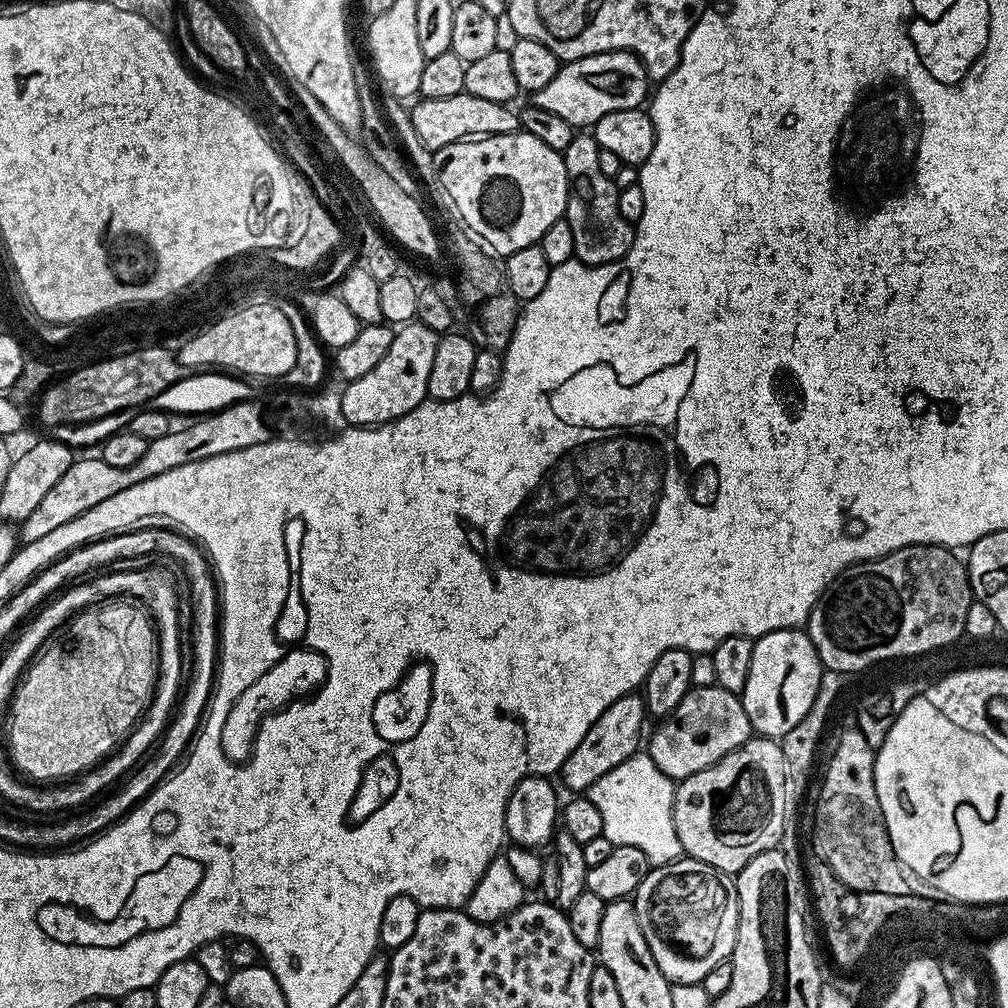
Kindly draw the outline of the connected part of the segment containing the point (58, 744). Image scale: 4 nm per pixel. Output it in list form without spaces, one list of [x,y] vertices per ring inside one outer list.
[[[112,602],[108,604],[110,605],[109,608],[96,606],[91,610],[81,611],[79,614],[73,616],[59,635],[47,641],[46,647],[28,665],[20,683],[16,685],[16,692],[12,696],[10,711],[6,717],[6,723],[8,723],[8,745],[6,745],[6,751],[14,765],[15,771],[23,774],[29,781],[60,782],[65,778],[79,777],[81,774],[87,772],[88,769],[96,767],[136,727],[148,705],[152,703],[158,683],[158,665],[160,662],[158,633],[153,621],[150,619],[149,613],[143,607],[137,606],[135,608],[132,604],[135,603]]]

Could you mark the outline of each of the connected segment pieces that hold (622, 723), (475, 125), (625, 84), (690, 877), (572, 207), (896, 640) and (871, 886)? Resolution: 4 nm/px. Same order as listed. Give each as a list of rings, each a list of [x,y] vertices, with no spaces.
[[[629,694],[611,704],[602,714],[602,718],[598,718],[598,722],[590,726],[586,738],[582,738],[578,746],[574,746],[570,758],[566,758],[566,762],[560,767],[559,779],[564,779],[569,793],[587,793],[588,789],[594,786],[594,782],[602,778],[602,774],[610,774],[614,766],[633,756],[641,747],[640,731],[644,728],[644,720],[646,721],[646,709],[643,695]]]
[[[459,92],[454,94],[454,98],[434,98],[426,100],[417,99],[416,105],[411,105],[412,121],[414,122],[414,130],[418,134],[418,138],[422,138],[422,142],[435,153],[440,148],[450,146],[456,140],[467,140],[469,138],[479,138],[482,136],[501,136],[502,134],[510,134],[511,132],[521,131],[519,115],[506,104],[498,102],[489,102],[487,98],[474,98],[474,94],[469,92]]]
[[[603,52],[581,60],[567,61],[547,86],[534,94],[535,107],[558,114],[566,123],[584,130],[595,126],[598,118],[614,110],[641,107],[649,99],[650,81],[644,64],[632,52]]]
[[[691,858],[653,867],[634,894],[642,938],[672,984],[699,984],[734,950],[740,907],[735,879]]]
[[[576,134],[562,153],[568,175],[566,218],[570,222],[570,230],[574,230],[575,259],[589,266],[621,260],[630,250],[634,235],[634,225],[626,222],[618,210],[620,193],[613,184],[613,177],[602,174],[598,167],[600,149],[595,135]]]
[[[911,544],[879,556],[877,560],[852,564],[840,573],[808,615],[806,631],[821,665],[829,672],[860,672],[883,660],[920,656],[961,639],[966,626],[966,610],[970,610],[974,597],[965,561],[956,556],[959,555],[953,549],[940,544]]]
[[[849,726],[828,760],[824,785],[816,796],[816,817],[812,820],[812,848],[816,852],[813,853],[853,892],[920,896],[926,888],[924,881],[913,878],[892,849],[874,786],[875,761],[874,745],[862,738],[859,728]]]

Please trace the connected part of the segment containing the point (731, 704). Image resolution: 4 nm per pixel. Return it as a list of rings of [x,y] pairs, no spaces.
[[[693,686],[678,702],[678,706],[659,721],[652,741],[646,744],[648,757],[674,782],[706,770],[726,754],[742,747],[753,739],[752,723],[739,695],[725,688],[697,688]]]

